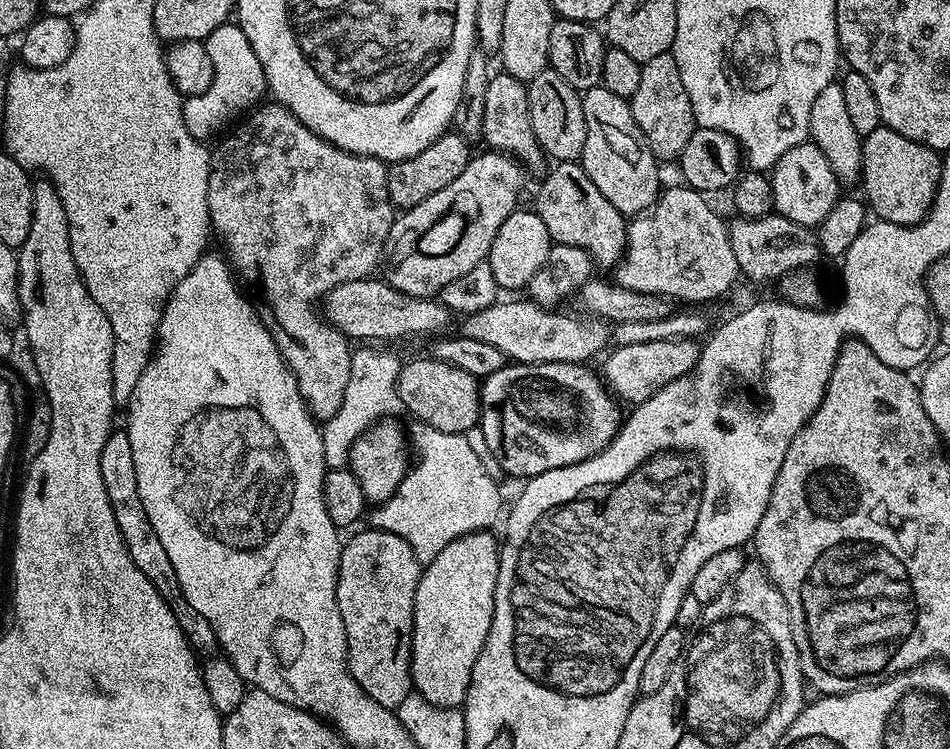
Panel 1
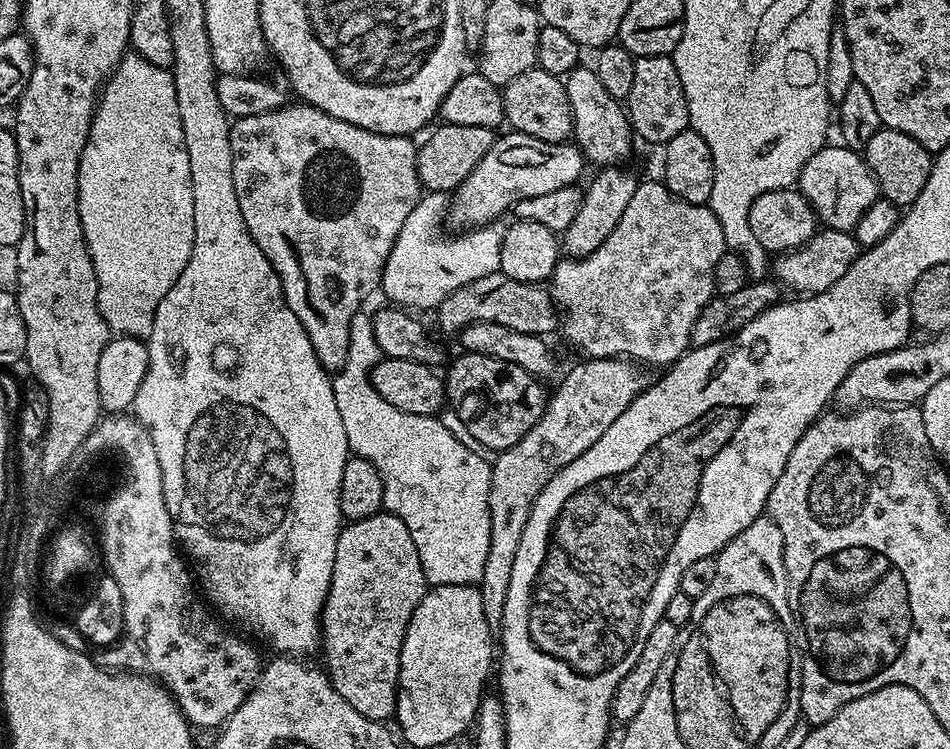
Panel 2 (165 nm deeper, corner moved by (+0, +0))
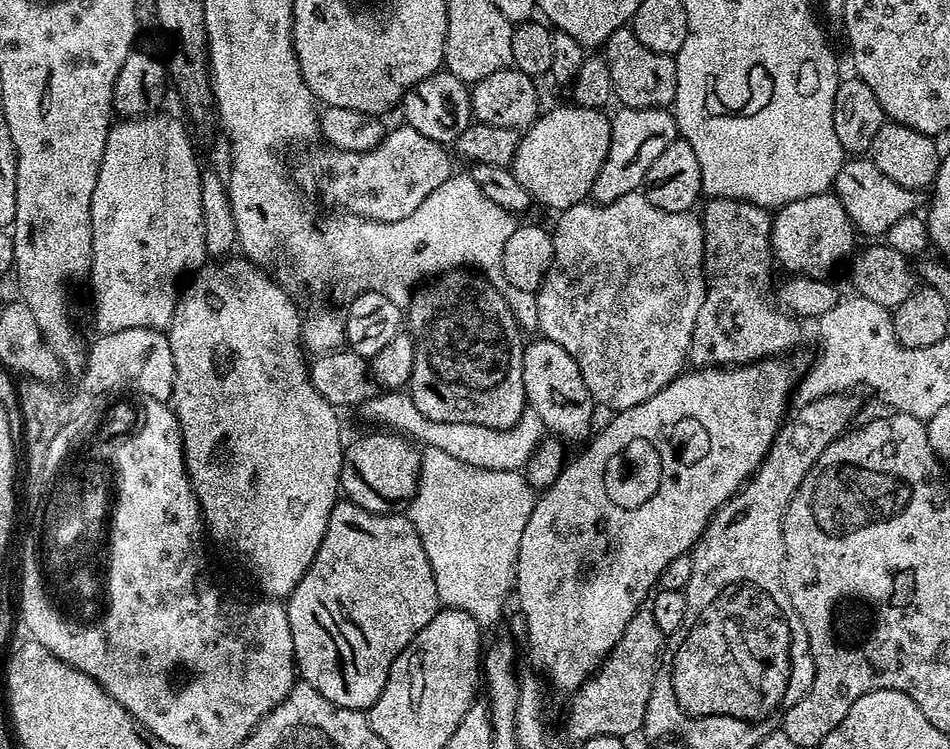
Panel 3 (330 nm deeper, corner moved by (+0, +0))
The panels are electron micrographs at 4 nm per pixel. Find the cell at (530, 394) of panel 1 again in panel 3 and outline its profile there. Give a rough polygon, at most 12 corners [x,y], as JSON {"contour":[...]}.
{"contour":[[495,283],[413,291],[406,385],[434,422],[506,430],[525,337]]}

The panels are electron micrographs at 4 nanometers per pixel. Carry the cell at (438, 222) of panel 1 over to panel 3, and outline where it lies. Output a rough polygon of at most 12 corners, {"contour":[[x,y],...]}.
{"contour":[[599,108],[541,111],[510,165],[537,205],[589,199],[610,150]]}

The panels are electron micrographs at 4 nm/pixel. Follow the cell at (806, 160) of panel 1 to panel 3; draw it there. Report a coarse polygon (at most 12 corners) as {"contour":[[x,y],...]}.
{"contour":[[848,158],[834,194],[861,237],[883,237],[919,209],[871,158]]}

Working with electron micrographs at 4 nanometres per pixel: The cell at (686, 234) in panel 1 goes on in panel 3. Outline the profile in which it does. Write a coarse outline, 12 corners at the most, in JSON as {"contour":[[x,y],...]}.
{"contour":[[563,209],[536,324],[597,405],[685,371],[704,222]]}

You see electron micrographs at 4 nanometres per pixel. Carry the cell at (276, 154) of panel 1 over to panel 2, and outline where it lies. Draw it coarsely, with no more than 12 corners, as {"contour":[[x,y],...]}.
{"contour":[[289,102],[234,194],[323,368],[422,189],[417,141]]}

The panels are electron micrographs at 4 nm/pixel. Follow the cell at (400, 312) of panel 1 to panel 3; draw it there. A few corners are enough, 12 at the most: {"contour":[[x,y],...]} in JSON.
{"contour":[[558,342],[525,343],[527,407],[561,441],[593,431],[592,395]]}

